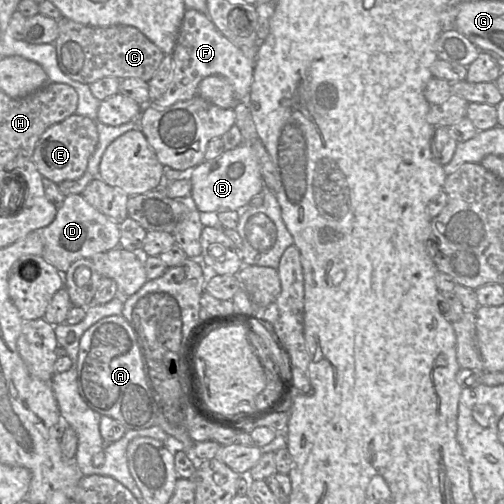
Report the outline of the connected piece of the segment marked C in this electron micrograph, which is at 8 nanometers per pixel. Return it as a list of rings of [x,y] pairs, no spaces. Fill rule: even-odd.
[[[65,17],[58,21],[55,41],[58,65],[69,78],[91,84],[104,77],[140,78],[147,83],[157,71],[164,53],[133,26],[93,27]]]

